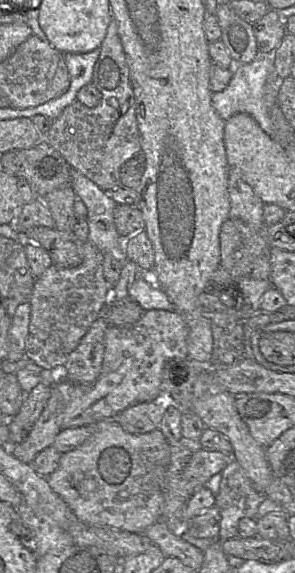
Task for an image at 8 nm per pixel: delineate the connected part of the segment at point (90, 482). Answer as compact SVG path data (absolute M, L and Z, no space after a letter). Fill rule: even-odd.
M116 418L104 419L93 425L92 435L82 445L61 456L58 468L54 473L47 477L47 479L52 490L66 502L69 508L83 523L92 526L111 527L131 533L143 534L148 527L162 519L165 500L165 478L170 464L170 456L171 445L159 429L145 434L131 434L122 428Z

